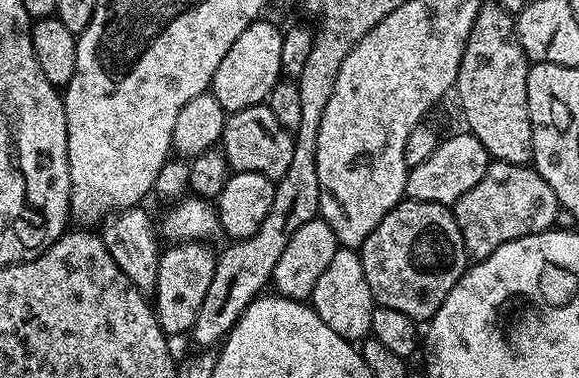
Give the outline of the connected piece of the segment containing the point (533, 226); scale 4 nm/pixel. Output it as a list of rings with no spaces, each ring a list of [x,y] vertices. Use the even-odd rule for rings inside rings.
[[[492,160],[484,177],[475,187],[465,191],[453,206],[455,221],[463,242],[472,258],[488,257],[493,250],[518,237],[531,233],[545,233],[552,228],[555,215],[561,206],[549,183],[534,168],[527,165],[510,165],[507,161]]]

